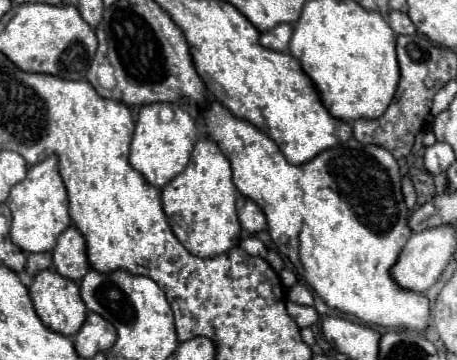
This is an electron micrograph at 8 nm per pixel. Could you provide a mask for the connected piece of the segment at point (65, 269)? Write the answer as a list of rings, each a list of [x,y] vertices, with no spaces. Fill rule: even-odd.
[[[73,225],[59,235],[57,245],[53,249],[53,265],[57,273],[71,281],[79,281],[89,271],[85,239]]]

